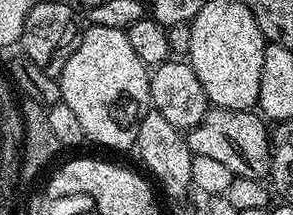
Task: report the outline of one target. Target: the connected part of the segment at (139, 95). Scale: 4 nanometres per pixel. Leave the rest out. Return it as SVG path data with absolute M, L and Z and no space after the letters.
M89 25L81 33L74 56L62 68L58 79L60 97L77 114L89 143L131 151L136 145L138 128L150 109L149 75L149 67L138 60L125 31Z

